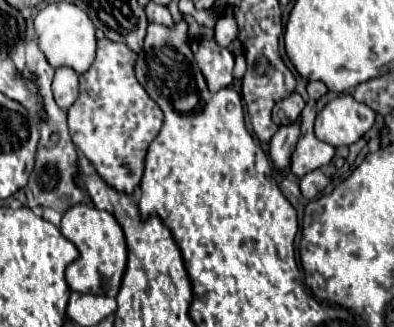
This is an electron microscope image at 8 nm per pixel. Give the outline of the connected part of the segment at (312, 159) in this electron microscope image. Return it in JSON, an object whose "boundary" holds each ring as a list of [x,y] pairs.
{"boundary":[[[313,81],[307,85],[307,93],[309,93],[309,103],[301,113],[299,125],[301,125],[301,137],[297,141],[295,153],[291,157],[291,171],[299,177],[307,175],[309,171],[315,171],[319,167],[325,167],[331,163],[331,159],[335,157],[335,147],[329,143],[319,141],[313,135],[313,121],[315,121],[315,101],[325,95],[329,89],[327,85],[323,85],[321,81]]]}

